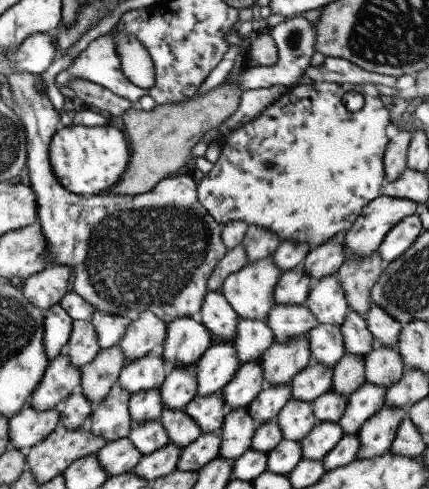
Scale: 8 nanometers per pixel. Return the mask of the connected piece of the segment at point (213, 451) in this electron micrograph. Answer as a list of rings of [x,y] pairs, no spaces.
[[[219,432],[201,433],[191,444],[181,449],[176,469],[183,472],[198,471],[202,465],[218,456],[220,444]]]

